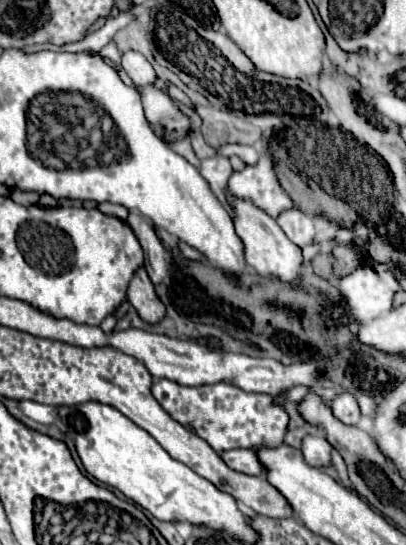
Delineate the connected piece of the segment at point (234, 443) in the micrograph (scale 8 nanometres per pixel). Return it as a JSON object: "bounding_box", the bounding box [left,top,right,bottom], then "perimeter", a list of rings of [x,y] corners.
{"bounding_box":[151,378,289,452],"perimeter":[[[167,378],[155,380],[151,392],[173,420],[195,430],[217,452],[233,448],[277,448],[284,442],[289,416],[269,394],[243,392],[231,382],[183,386]]]}

